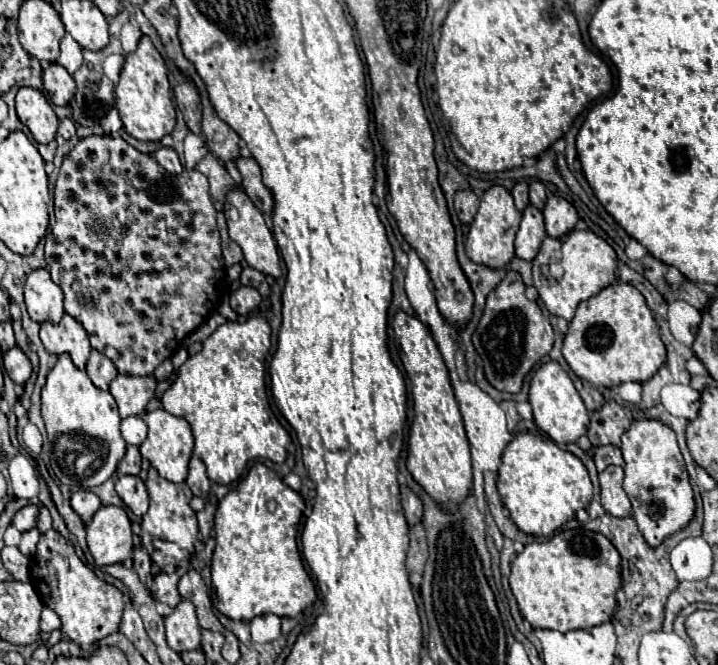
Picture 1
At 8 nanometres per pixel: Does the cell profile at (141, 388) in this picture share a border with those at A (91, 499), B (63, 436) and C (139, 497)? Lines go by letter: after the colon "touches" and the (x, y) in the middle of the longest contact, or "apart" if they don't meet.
A: apart
B: touches (115, 403)
C: apart

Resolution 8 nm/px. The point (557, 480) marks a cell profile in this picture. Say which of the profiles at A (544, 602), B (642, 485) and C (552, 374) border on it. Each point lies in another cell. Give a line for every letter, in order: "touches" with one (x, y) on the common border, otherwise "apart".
A: touches (550, 535)
B: apart
C: touches (550, 438)

